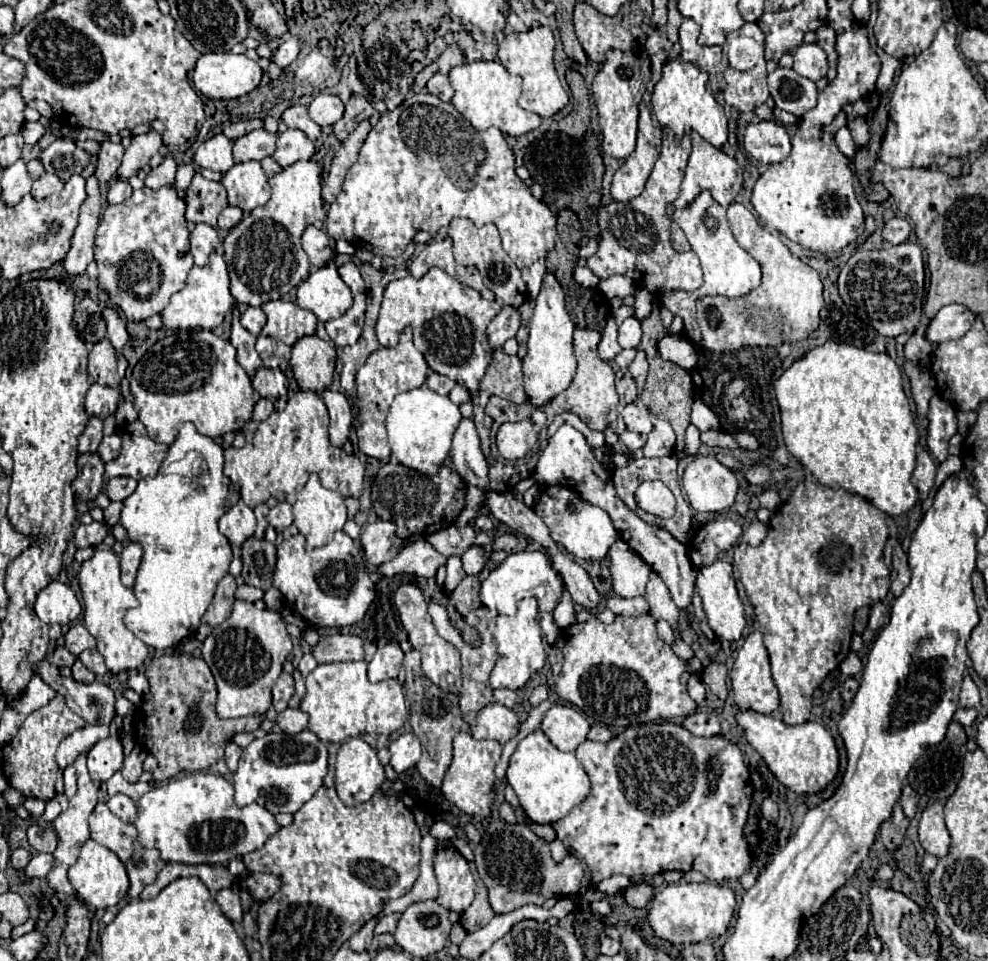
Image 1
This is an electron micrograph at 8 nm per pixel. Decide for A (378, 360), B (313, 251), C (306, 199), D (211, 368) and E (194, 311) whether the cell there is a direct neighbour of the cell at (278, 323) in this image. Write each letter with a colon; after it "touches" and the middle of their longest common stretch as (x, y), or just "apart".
A: apart
B: apart
C: touches (272, 300)
D: apart
E: apart

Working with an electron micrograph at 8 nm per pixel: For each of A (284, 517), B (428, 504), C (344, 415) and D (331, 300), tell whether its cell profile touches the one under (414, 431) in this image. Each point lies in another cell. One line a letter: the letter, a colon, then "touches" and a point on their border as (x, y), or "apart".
A: apart
B: touches (418, 470)
C: apart
D: apart

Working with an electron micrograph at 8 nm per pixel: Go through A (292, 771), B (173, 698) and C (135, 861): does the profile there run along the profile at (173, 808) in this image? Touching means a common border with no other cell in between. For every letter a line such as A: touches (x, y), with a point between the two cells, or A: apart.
A: touches (250, 802)
B: touches (182, 774)
C: touches (137, 836)

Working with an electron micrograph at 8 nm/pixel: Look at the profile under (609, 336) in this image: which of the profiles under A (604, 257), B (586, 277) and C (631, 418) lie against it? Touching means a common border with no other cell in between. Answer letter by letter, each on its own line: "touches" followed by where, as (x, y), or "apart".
A: apart
B: apart
C: apart

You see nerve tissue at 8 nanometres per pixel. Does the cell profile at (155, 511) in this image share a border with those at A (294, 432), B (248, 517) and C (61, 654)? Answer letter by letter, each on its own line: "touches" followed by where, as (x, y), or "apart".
A: touches (224, 472)
B: touches (218, 525)
C: apart

